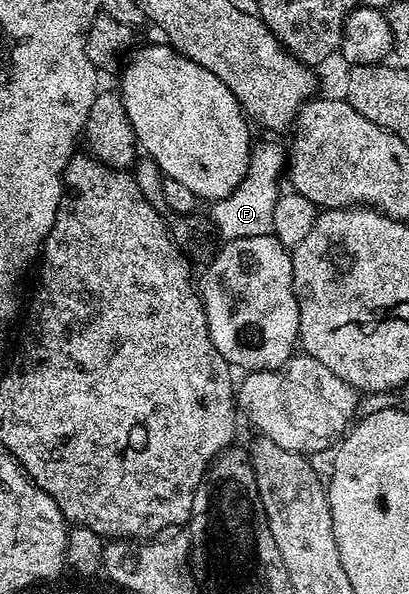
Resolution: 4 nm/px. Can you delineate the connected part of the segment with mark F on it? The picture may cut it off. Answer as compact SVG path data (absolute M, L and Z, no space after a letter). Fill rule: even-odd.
M260 143L257 145L255 144L254 150L251 152L250 155L250 162L248 165L248 175L238 184L238 186L234 189L234 193L230 193L226 196L225 199L217 199L215 202L211 204L212 207L212 223L216 226L216 231L218 234L221 235L221 240L224 241L231 241L234 239L245 239L246 237L262 237L263 235L270 235L273 234L272 232L272 222L274 216L274 207L275 203L278 201L282 194L282 187L280 187L280 179L282 183L282 176L285 174L286 171L286 151L285 148L280 148L276 143Z

